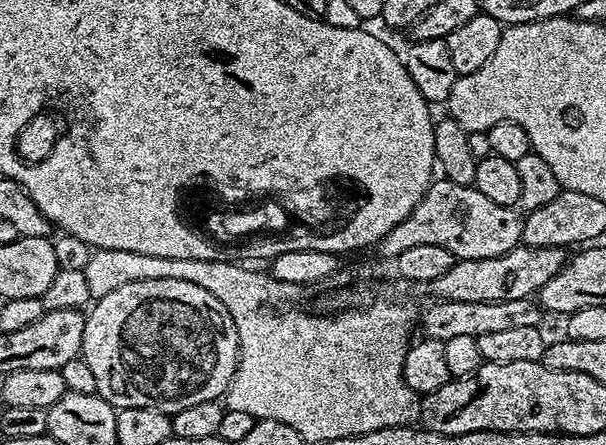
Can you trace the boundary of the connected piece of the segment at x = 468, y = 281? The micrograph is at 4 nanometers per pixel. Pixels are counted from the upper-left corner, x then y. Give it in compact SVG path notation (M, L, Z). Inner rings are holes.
M521 244L513 246L508 252L491 258L455 261L454 267L444 276L432 280L428 284L438 300L452 302L466 300L468 302L499 302L500 300L533 299L539 290L560 272L560 268L568 261L568 254L561 246L556 248L532 248Z

